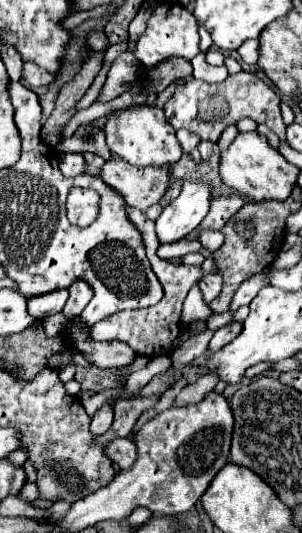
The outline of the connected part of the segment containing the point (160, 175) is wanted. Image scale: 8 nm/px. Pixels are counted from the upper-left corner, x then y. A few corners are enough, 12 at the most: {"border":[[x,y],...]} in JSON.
{"border":[[116,157],[100,175],[130,207],[146,211],[166,193],[170,167]]}

